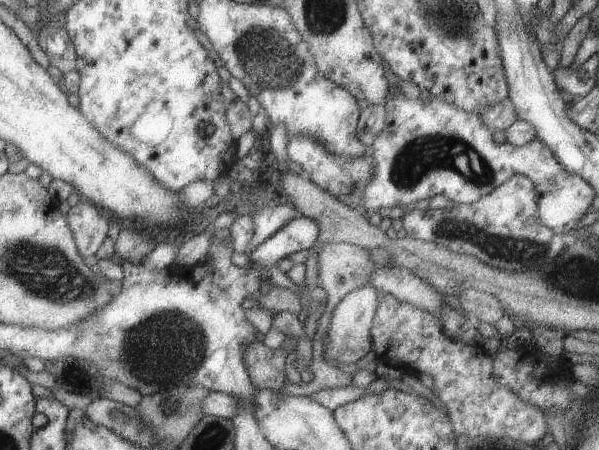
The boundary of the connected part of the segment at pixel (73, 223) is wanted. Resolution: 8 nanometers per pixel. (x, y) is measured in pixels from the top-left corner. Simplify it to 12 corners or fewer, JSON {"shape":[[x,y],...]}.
{"shape":[[87,199],[67,211],[83,259],[95,255],[111,225]]}

